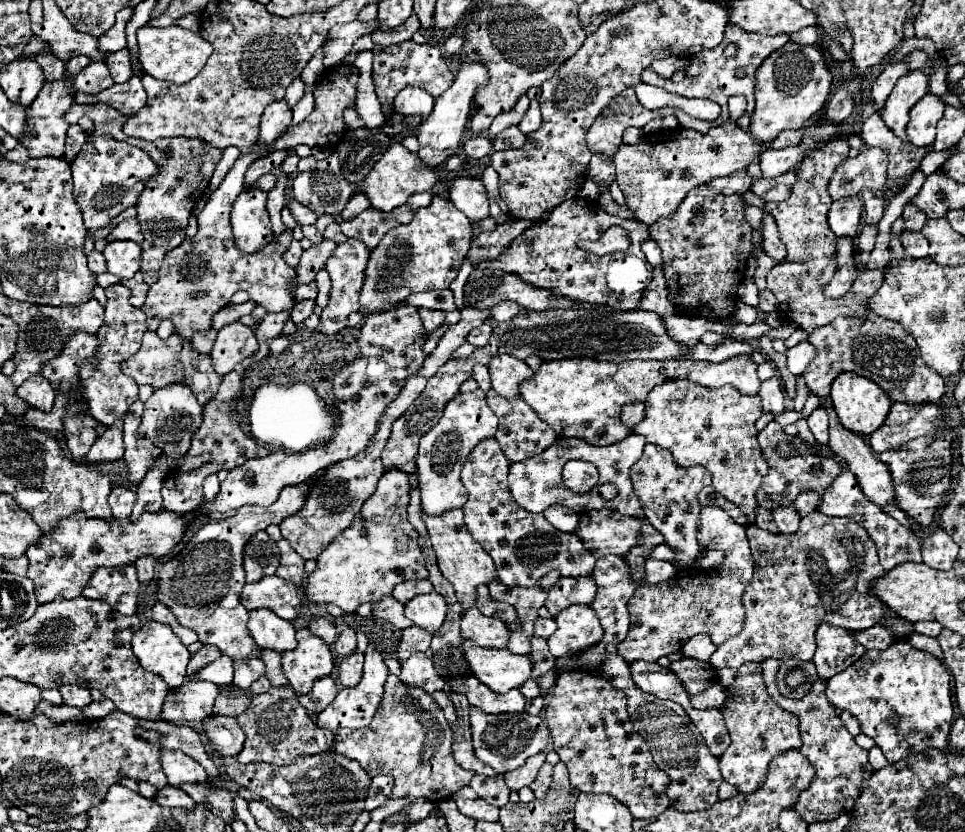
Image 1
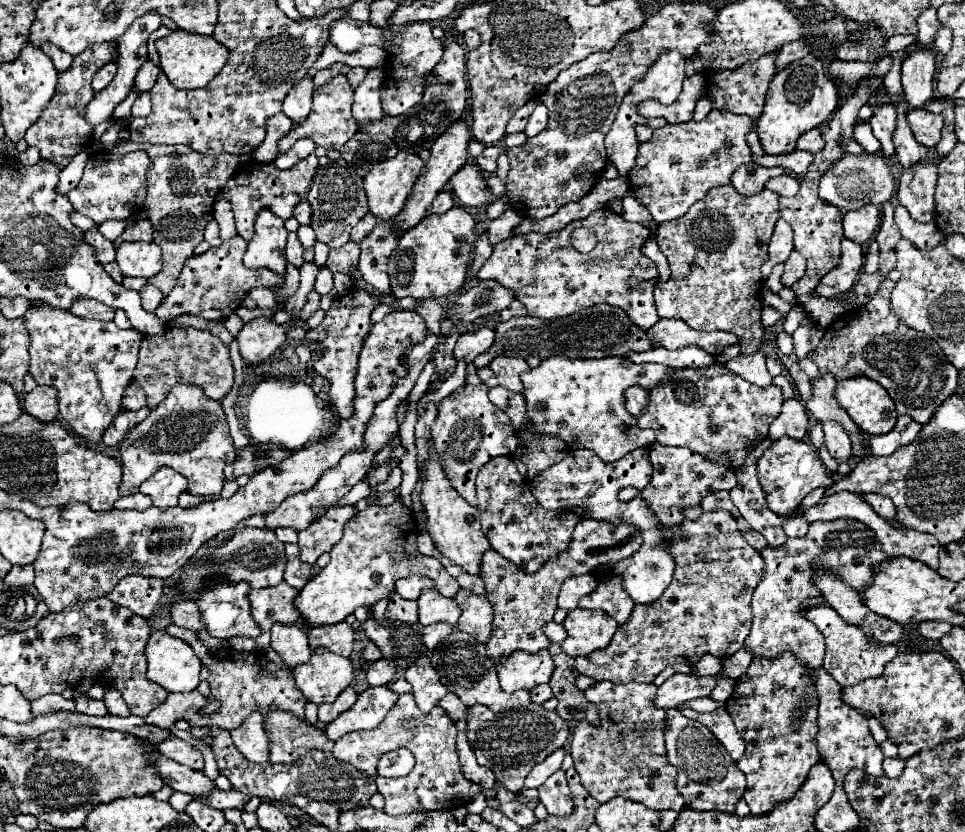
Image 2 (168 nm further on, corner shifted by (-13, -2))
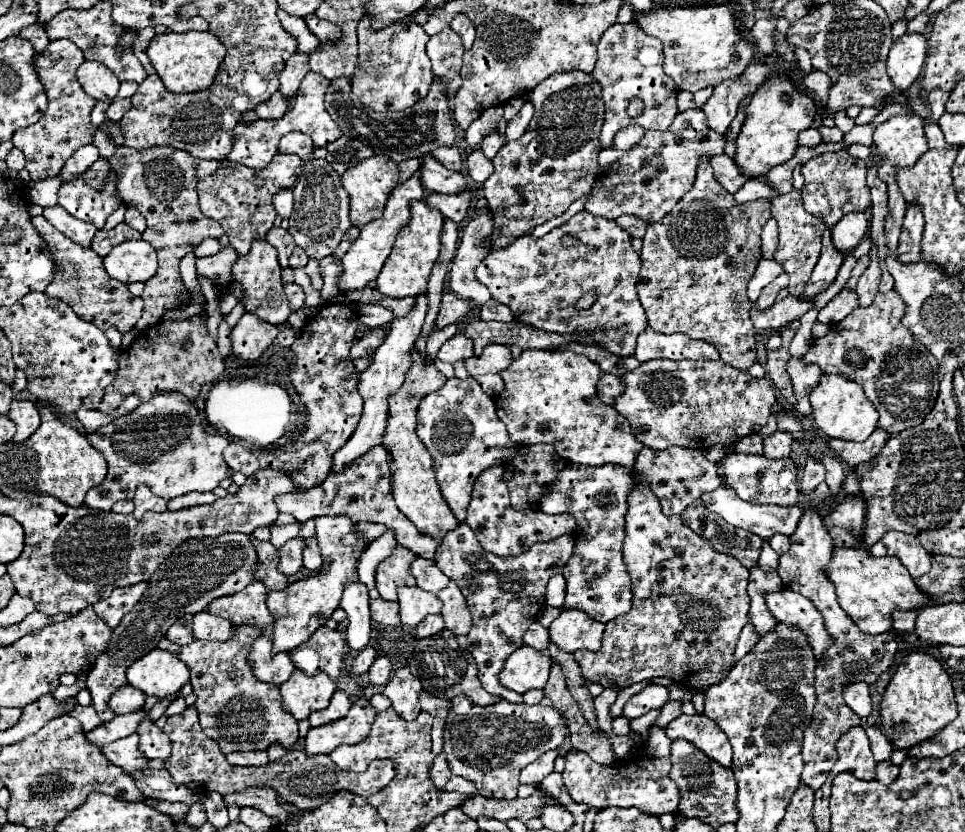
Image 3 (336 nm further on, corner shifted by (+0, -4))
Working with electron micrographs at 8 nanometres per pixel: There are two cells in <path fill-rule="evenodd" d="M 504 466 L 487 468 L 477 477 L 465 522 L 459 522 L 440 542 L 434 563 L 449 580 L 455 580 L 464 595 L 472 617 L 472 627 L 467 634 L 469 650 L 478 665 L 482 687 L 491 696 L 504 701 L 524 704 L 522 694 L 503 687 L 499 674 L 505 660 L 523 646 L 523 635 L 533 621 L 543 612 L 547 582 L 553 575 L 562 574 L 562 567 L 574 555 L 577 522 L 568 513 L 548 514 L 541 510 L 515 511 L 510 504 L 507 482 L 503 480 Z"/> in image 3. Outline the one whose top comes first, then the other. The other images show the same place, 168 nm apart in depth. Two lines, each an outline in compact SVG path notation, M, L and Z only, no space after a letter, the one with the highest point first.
M504 466L487 468L477 477L465 523L471 527L480 545L497 556L515 556L534 543L549 541L563 535L574 535L577 522L568 513L548 514L541 510L515 511L510 504L507 482L503 480Z
M459 522L459 526L455 530L449 531L440 542L434 563L446 575L449 580L455 580L457 587L464 595L467 603L468 611L472 617L472 627L467 634L469 650L478 665L478 676L482 687L487 690L491 696L500 697L504 701L516 704L524 704L522 694L515 693L503 687L499 681L499 674L505 663L505 660L512 655L513 652L519 650L523 646L523 635L527 628L531 626L533 621L538 620L538 616L543 612L545 604L545 592L547 582L553 575L562 574L562 567L567 564L568 559L574 555L574 547L576 539L574 535L563 535L549 541L534 543L530 549L515 556L497 556L489 553L480 545L477 536L467 526L465 522Z

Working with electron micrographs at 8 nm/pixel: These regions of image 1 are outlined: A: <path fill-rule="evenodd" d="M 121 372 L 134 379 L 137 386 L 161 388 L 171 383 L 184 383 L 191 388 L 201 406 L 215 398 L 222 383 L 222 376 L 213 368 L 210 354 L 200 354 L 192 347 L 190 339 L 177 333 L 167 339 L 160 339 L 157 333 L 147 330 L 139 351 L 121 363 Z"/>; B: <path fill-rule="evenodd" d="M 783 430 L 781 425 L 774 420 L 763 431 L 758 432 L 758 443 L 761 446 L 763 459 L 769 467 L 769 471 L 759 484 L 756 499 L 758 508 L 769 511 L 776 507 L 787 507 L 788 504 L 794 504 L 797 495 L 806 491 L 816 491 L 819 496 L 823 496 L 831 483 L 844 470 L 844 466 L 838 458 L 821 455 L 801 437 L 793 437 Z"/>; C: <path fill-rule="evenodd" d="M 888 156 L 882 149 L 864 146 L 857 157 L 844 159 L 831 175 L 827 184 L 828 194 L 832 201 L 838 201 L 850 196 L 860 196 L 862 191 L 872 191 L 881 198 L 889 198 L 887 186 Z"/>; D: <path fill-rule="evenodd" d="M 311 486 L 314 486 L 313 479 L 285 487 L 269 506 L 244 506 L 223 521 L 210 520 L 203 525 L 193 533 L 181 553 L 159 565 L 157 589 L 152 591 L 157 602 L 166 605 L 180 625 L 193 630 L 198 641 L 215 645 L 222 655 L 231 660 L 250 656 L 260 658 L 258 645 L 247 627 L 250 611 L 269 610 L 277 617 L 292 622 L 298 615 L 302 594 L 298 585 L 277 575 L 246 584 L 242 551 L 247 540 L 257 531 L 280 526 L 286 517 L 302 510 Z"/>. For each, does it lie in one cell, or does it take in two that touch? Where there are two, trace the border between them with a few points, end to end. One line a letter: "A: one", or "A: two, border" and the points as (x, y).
A: one
B: one
C: one
D: two, border (246, 584), (239, 592), (239, 601), (249, 611)

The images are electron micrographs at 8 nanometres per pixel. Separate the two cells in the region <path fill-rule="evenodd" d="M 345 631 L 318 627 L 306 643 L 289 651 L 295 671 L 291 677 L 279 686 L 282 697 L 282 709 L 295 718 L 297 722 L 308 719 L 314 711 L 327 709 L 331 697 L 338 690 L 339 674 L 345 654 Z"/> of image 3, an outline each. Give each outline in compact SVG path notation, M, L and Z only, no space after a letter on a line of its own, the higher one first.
M318 627L306 643L289 651L295 667L306 675L327 673L334 682L338 682L345 654L345 631Z
M295 668L291 677L279 686L282 709L297 722L308 719L314 711L327 709L338 684L327 673L306 675Z

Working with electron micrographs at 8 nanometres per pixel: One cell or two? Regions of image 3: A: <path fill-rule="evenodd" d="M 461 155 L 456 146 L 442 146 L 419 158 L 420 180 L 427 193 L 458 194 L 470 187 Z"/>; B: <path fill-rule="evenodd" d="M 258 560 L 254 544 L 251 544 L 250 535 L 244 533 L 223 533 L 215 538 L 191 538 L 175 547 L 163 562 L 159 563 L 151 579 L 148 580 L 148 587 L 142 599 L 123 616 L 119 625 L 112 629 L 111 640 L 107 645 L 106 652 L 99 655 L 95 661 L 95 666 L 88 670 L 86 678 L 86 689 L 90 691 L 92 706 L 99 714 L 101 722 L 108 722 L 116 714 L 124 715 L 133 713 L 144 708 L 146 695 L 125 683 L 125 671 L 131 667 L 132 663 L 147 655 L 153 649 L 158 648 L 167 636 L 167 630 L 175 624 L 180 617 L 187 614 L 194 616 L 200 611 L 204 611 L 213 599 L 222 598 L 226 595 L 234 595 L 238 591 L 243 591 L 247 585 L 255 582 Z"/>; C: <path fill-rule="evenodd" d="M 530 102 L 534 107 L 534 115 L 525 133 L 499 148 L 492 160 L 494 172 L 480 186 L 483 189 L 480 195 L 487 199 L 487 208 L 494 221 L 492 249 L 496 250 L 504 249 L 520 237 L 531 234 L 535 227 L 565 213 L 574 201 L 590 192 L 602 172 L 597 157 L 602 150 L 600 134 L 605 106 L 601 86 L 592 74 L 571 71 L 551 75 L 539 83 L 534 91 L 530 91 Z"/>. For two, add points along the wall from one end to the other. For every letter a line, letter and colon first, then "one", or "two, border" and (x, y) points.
A: two, border (432, 152), (432, 155), (450, 170), (464, 172)
B: two, border (123, 686), (110, 697), (108, 702), (110, 708), (116, 713)
C: one

